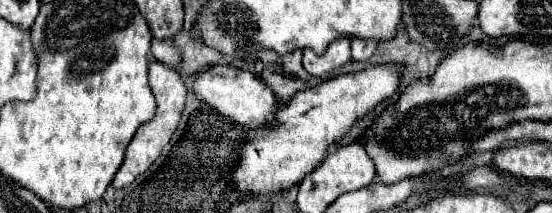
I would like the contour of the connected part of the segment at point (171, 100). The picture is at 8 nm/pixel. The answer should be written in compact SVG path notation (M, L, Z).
M152 61L152 63L150 63L148 81L150 81L150 87L152 87L152 91L154 91L154 97L156 97L156 101L158 101L158 109L156 109L154 119L148 121L148 123L144 123L144 125L136 131L134 139L130 141L128 151L126 151L126 157L124 157L124 163L122 163L122 167L118 169L118 173L116 173L114 181L112 181L112 185L114 185L116 189L128 187L140 173L144 173L144 171L154 163L154 159L160 155L162 147L164 147L164 145L170 141L170 137L174 135L174 131L176 131L176 127L178 127L178 123L180 123L180 115L182 115L184 105L186 105L188 87L186 87L184 79L180 77L180 73L178 73L176 69L172 69L172 67L168 67L168 65L160 63L160 61Z

